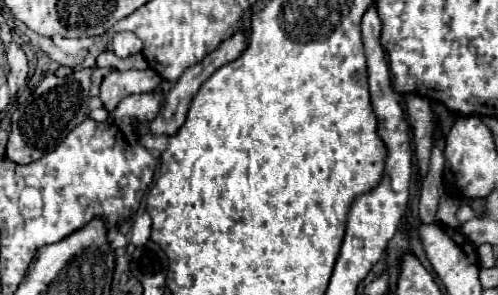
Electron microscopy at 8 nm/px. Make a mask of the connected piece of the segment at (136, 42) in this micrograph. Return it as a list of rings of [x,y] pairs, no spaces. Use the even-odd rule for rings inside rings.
[[[119,32],[113,36],[113,52],[119,58],[127,58],[133,54],[139,54],[143,50],[143,42],[133,32]]]

